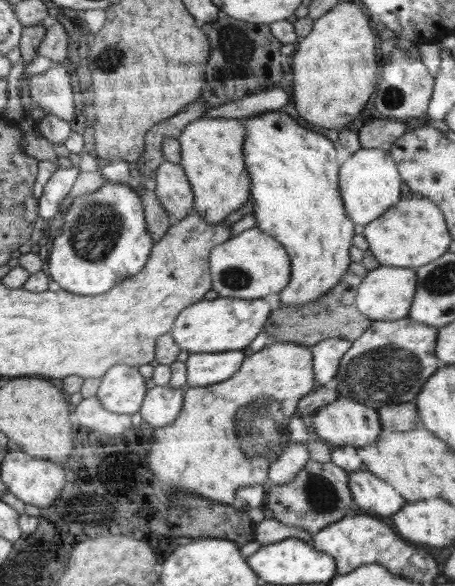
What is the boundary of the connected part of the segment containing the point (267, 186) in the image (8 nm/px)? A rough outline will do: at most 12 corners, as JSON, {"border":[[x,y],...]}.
{"border":[[283,108],[242,120],[256,227],[289,252],[281,305],[352,263],[333,142]]}

